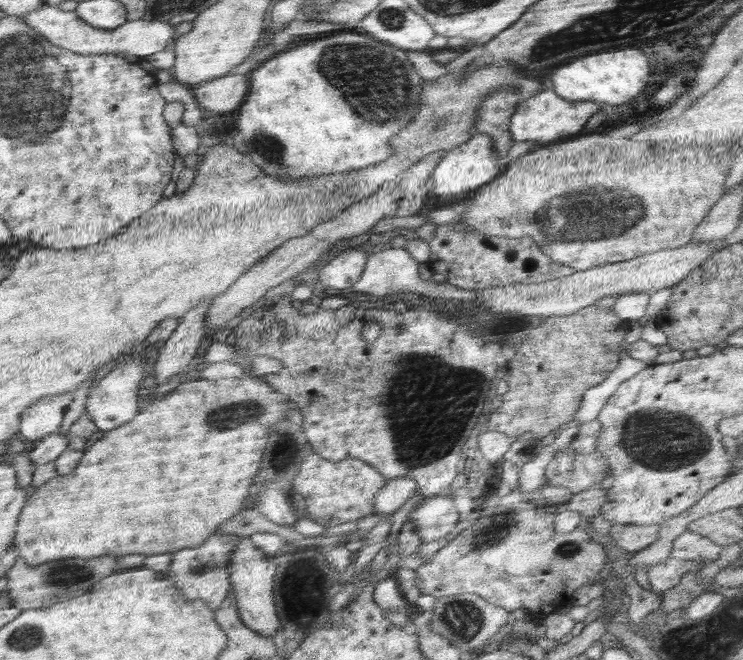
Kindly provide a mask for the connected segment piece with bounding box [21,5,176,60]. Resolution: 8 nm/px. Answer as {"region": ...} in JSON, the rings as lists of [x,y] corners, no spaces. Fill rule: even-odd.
{"region":[[[47,5],[34,12],[28,12],[21,16],[22,19],[42,33],[49,41],[59,47],[70,49],[72,52],[88,54],[113,54],[130,55],[132,60],[146,58],[164,50],[176,39],[176,26],[161,20],[140,20],[126,21],[124,24],[114,28],[96,28],[88,24],[77,15],[75,10],[64,11],[60,6]]]}

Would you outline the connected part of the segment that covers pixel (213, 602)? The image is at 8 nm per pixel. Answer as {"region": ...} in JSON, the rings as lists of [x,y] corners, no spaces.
{"region":[[[216,568],[210,572],[202,572],[202,574],[188,574],[182,576],[182,582],[177,584],[178,588],[182,588],[182,594],[188,600],[204,600],[207,608],[216,612],[221,602],[231,593],[230,586],[230,570],[229,568]]]}

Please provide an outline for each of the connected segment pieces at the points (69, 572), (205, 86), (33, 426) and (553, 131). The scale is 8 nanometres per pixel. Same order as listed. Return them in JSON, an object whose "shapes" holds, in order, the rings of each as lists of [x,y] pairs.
{"shapes":[[[[104,556],[104,558],[88,560],[82,560],[82,558],[62,559],[33,566],[26,564],[26,560],[18,557],[15,564],[4,575],[8,583],[3,594],[10,598],[14,606],[23,610],[52,606],[56,602],[70,600],[70,598],[90,592],[90,588],[96,582],[100,582],[102,578],[116,572],[116,562],[118,562],[116,556]]],[[[229,74],[191,88],[202,110],[216,110],[223,114],[238,108],[246,100],[250,92],[250,78],[246,74]]],[[[73,392],[38,400],[25,411],[22,418],[20,436],[28,440],[40,440],[62,424],[62,417],[73,402]]],[[[544,90],[544,92],[539,92],[527,99],[521,99],[510,119],[511,137],[516,142],[532,140],[550,144],[568,140],[569,138],[566,136],[582,130],[586,120],[598,112],[598,104],[584,101],[581,101],[582,104],[578,104],[578,102],[558,98],[552,90]]]]}

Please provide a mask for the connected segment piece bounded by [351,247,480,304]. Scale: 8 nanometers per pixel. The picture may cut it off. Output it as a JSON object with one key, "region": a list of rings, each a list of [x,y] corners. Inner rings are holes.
{"region":[[[404,247],[387,248],[370,255],[360,278],[351,286],[354,297],[382,299],[389,294],[405,292],[423,294],[431,299],[438,297],[448,300],[457,299],[465,304],[478,300],[478,297],[480,297],[478,289],[464,289],[447,282],[438,283],[430,278],[427,280],[420,278],[418,264],[419,262],[414,260]]]}

